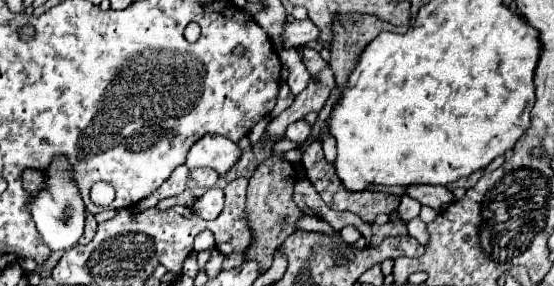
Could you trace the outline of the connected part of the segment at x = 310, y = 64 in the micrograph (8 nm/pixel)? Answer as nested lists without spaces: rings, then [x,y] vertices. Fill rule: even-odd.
[[[299,47],[297,51],[301,53],[305,67],[307,67],[313,75],[315,75],[315,73],[319,73],[319,71],[323,71],[323,69],[327,67],[327,63],[319,57],[319,53],[317,53],[315,49],[309,49],[309,47]]]

